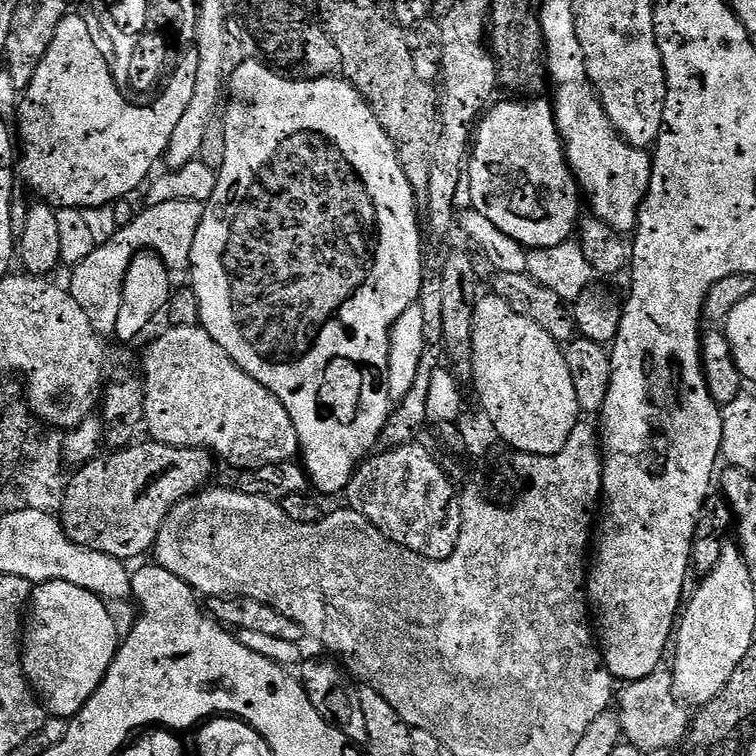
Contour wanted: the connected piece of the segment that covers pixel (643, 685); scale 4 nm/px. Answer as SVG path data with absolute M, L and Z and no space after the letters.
M654 671L644 680L631 681L625 688L628 689L620 700L621 706L624 707L622 732L633 745L641 750L648 750L668 748L671 744L679 745L683 741L684 733L688 731L690 716L683 712L685 709L674 699L671 671Z

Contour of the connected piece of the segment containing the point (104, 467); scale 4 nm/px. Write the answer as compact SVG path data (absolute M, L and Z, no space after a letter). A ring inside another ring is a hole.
M136 447L113 451L108 454L112 456L105 458L104 464L89 462L83 465L77 471L80 473L66 484L64 500L58 513L65 535L78 546L125 562L138 559L143 552L153 551L158 530L170 510L174 510L174 506L188 497L197 495L205 487L203 484L212 472L213 457L204 450L168 450L163 453L165 456L155 456L144 448Z

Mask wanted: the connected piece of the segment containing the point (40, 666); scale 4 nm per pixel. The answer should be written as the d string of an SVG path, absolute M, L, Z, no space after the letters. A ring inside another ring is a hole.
M58 580L52 581L52 588L44 588L41 584L35 585L30 592L30 611L27 613L26 623L22 628L22 634L28 637L28 670L26 672L32 672L32 679L30 679L28 683L30 685L33 680L36 680L30 687L33 693L38 697L39 703L46 709L49 717L64 716L63 718L71 718L80 712L84 703L95 694L98 690L98 686L106 678L108 668L116 657L116 655L112 653L112 625L114 625L114 618L110 618L107 603L102 600L96 604L96 600L92 600L95 595L94 593L91 592L88 596L84 596L84 590L83 592L76 592L77 589L78 586L76 585L74 585L73 588L64 588L64 581Z

